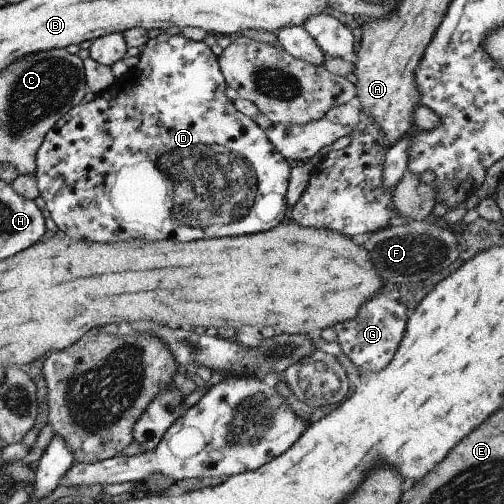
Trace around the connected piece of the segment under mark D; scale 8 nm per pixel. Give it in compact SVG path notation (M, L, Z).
M161 33L148 39L139 49L138 62L127 74L121 75L112 86L94 95L93 100L78 104L66 112L45 133L35 153L34 179L38 196L45 203L49 218L69 240L89 242L117 242L127 238L139 240L203 240L219 237L265 232L281 224L287 204L285 193L290 168L285 159L267 140L265 132L249 117L243 116L224 94L226 84L219 70L218 58L203 41L192 41L183 35L169 36Z

